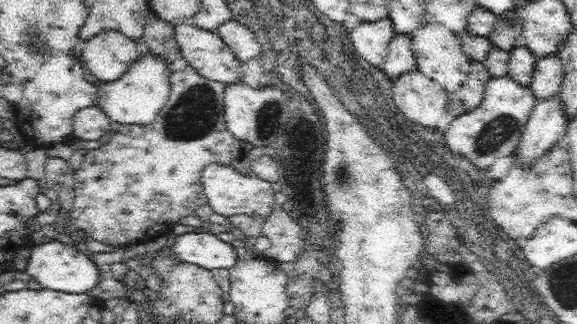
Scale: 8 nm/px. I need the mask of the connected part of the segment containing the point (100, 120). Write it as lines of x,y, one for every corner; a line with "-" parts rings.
96,104
80,109
73,118
73,136
82,141
98,141
110,129
110,117

